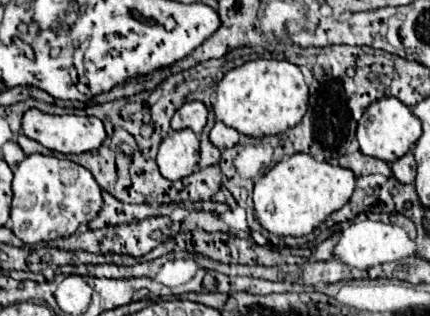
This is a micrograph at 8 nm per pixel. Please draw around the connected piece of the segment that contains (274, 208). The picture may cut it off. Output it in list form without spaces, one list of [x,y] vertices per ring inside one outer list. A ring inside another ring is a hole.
[[[292,154],[290,158],[282,158],[282,162],[278,162],[266,176],[262,176],[256,184],[254,184],[254,214],[256,220],[270,232],[276,236],[304,236],[310,234],[320,222],[326,220],[328,214],[332,214],[334,210],[342,208],[352,192],[354,192],[354,182],[356,176],[350,174],[350,170],[342,170],[342,166],[332,166],[328,162],[318,162],[314,160],[310,154]]]

